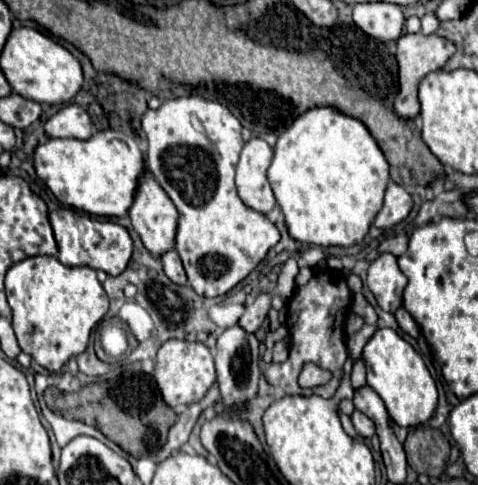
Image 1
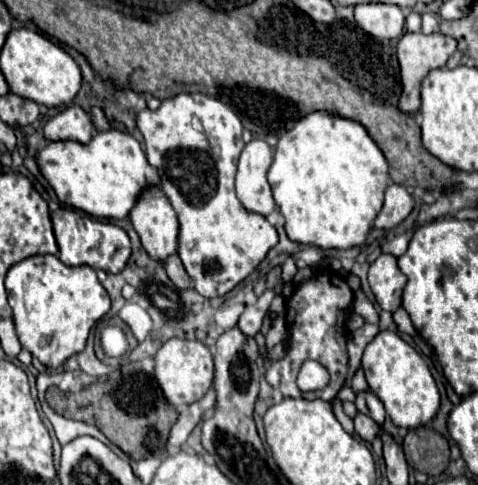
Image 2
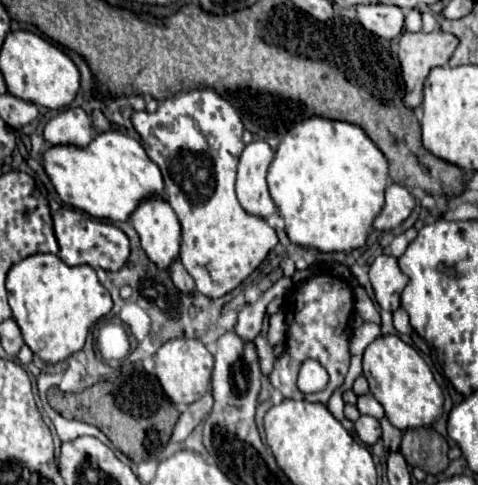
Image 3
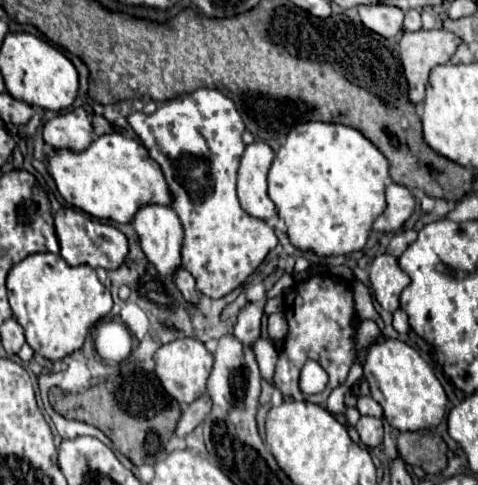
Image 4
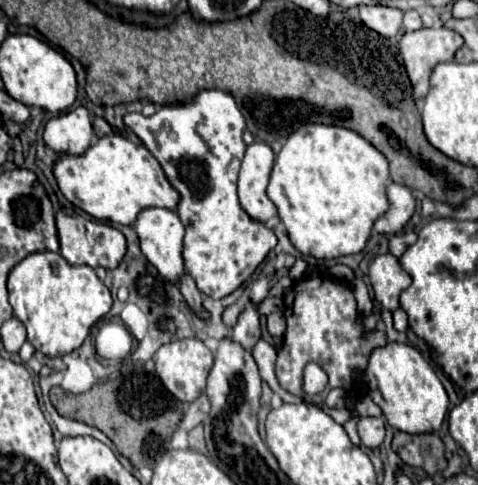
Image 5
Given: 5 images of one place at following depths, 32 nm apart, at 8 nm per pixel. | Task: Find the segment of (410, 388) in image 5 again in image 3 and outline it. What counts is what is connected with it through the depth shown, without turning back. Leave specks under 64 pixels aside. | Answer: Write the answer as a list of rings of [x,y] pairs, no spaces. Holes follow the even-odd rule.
[[[380,334],[364,350],[364,376],[370,384],[372,396],[384,406],[386,418],[400,430],[430,426],[442,414],[442,390],[438,388],[428,364],[422,356],[402,342],[396,334]]]

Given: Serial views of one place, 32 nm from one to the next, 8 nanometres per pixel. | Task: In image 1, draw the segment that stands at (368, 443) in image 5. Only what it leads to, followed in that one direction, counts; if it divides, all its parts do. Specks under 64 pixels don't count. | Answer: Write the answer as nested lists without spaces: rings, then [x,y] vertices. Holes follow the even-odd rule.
[[[354,410],[350,418],[352,418],[352,424],[354,424],[354,428],[356,428],[356,432],[358,432],[360,436],[370,438],[370,436],[374,434],[374,424],[372,424],[372,420],[370,420],[368,416],[364,416],[360,410]]]

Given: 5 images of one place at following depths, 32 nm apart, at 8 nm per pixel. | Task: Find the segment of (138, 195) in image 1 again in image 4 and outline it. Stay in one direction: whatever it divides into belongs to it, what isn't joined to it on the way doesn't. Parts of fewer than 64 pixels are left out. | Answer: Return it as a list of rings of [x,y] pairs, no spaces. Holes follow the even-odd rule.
[[[146,204],[136,212],[132,226],[140,236],[140,246],[148,260],[158,272],[172,276],[180,266],[184,234],[176,212],[164,204]]]

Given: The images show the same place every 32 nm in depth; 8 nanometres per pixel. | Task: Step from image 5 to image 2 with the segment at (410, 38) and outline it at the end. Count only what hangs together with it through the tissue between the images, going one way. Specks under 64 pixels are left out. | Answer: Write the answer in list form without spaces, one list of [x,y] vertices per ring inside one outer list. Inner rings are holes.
[[[404,34],[398,40],[398,62],[400,62],[400,80],[402,80],[402,94],[398,98],[400,112],[416,114],[420,110],[420,80],[436,68],[442,68],[446,60],[456,52],[456,40],[442,36],[442,34]]]

